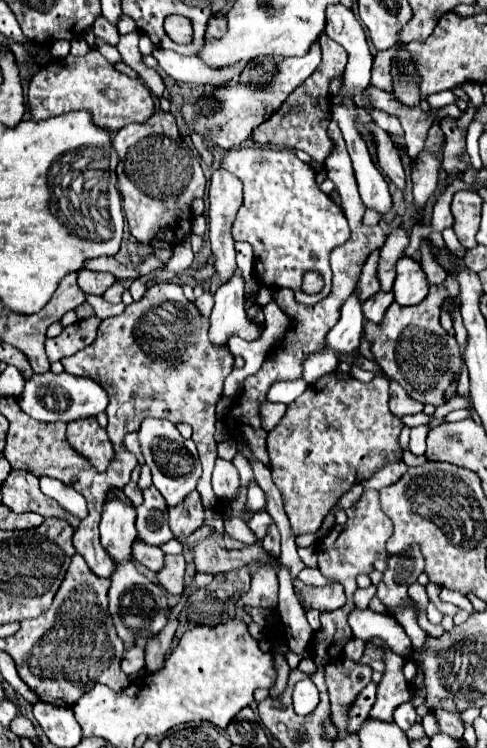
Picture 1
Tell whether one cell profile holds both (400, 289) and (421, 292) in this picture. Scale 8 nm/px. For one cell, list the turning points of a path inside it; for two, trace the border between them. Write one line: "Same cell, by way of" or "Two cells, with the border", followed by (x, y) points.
Same cell, by way of (411, 289)

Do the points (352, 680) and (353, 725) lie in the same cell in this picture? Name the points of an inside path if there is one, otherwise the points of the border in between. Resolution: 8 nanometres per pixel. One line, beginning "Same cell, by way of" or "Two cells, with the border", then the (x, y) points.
Two cells, with the border (348, 732), (349, 709), (356, 701), (357, 695), (372, 681)

